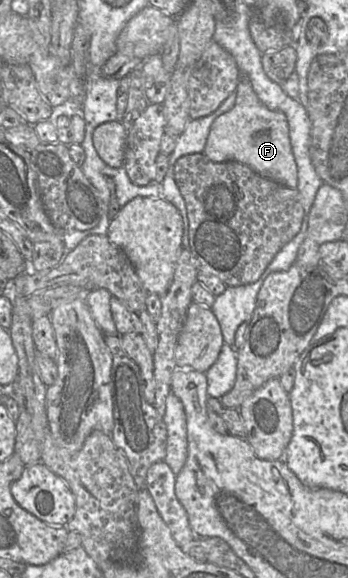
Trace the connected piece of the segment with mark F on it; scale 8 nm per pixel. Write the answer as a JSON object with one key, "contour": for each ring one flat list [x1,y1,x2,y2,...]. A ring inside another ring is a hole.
{"contour":[[240,76,235,93,233,108,213,121,203,153,213,162,237,161,249,166,263,177,296,188,297,165,292,153,286,115,268,109,244,76]]}

